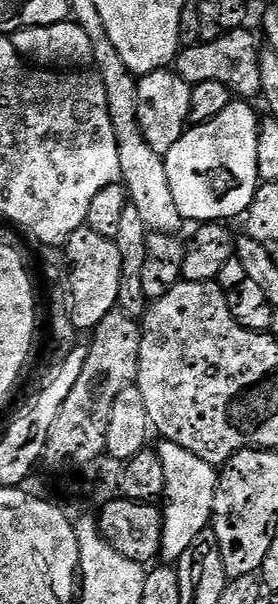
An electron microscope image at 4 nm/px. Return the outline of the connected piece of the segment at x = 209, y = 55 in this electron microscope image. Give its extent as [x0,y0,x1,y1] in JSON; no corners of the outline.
[174,27,262,98]

